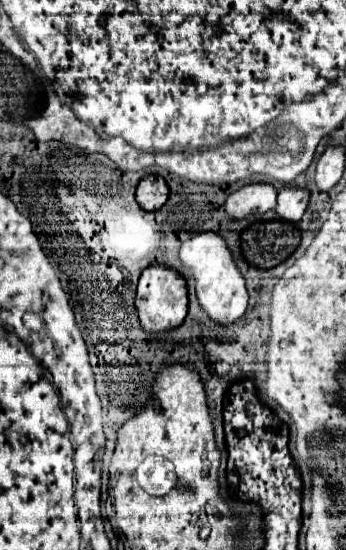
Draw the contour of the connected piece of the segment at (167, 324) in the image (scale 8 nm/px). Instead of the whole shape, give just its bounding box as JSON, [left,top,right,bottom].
[135,265,187,333]

